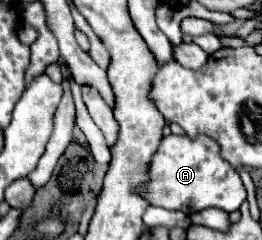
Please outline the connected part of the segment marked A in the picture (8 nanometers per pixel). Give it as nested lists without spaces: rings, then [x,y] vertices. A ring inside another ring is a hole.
[[[168,135],[160,141],[158,151],[150,159],[148,165],[148,181],[136,189],[140,197],[144,197],[150,205],[182,211],[188,217],[196,211],[216,207],[226,213],[238,211],[246,201],[246,189],[238,177],[238,173],[230,167],[228,161],[220,157],[218,145],[206,135]]]

